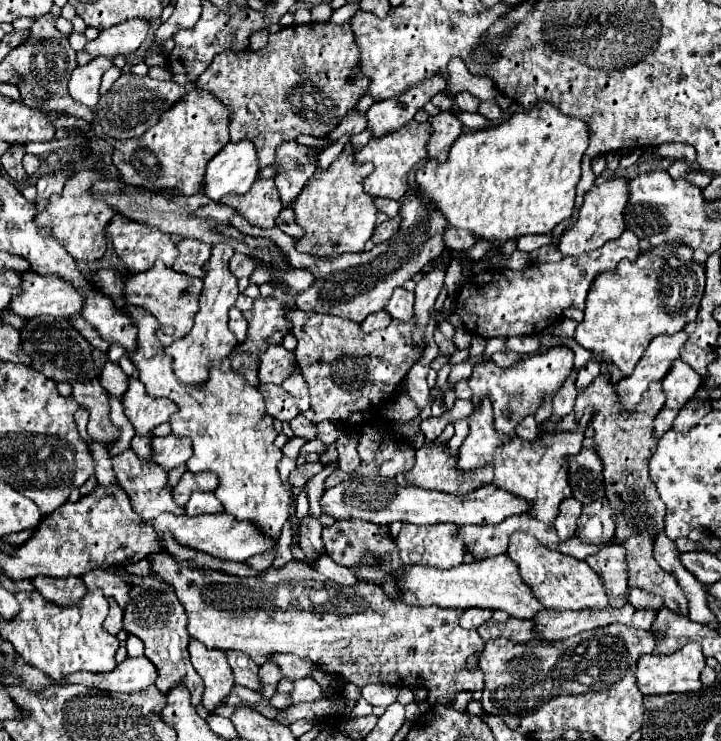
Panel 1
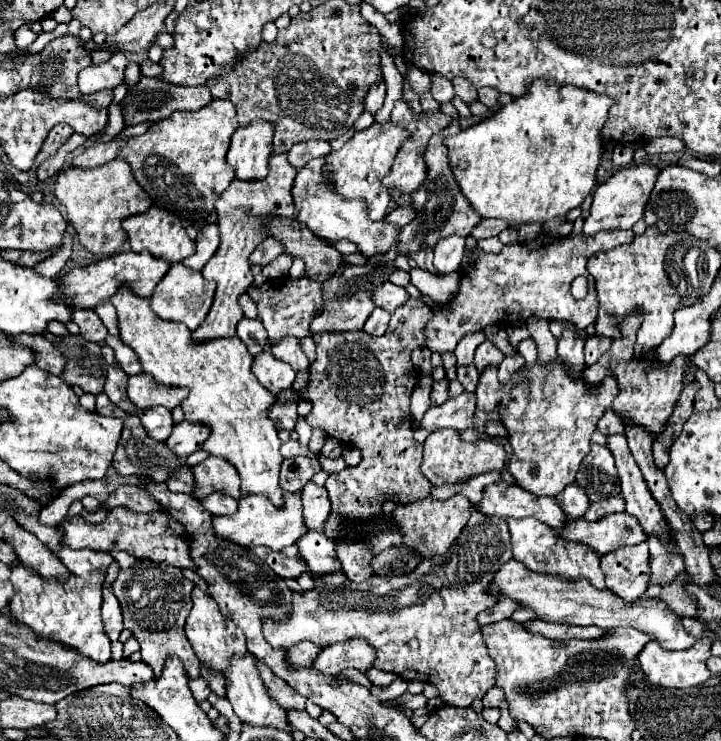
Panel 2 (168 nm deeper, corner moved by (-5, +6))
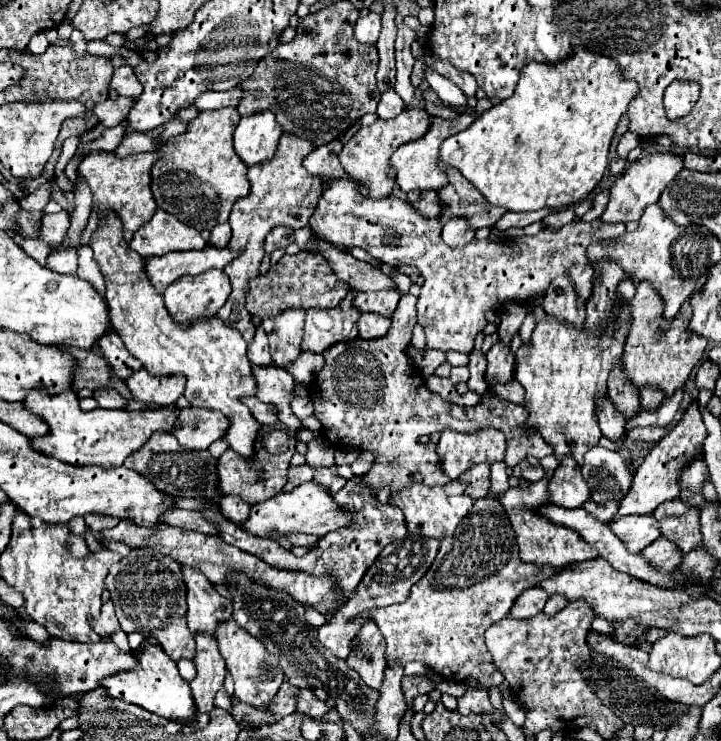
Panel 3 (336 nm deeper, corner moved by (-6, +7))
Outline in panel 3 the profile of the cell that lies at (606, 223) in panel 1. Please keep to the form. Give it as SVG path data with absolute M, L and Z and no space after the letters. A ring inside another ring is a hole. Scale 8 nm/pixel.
M657 152L657 154L647 154L639 160L635 160L609 188L609 202L607 208L601 214L601 222L631 222L631 220L639 220L643 210L649 204L655 204L657 198L661 196L661 192L665 190L665 186L679 174L679 170L683 168L681 156L669 154L669 152Z

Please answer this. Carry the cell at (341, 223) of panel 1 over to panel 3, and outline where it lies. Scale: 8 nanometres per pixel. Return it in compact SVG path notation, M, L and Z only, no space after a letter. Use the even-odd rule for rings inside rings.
M405 108L397 118L393 120L381 120L377 118L371 126L359 128L353 138L343 146L343 150L339 152L341 158L341 166L345 168L349 180L353 180L355 184L363 186L369 190L369 198L381 200L385 196L391 194L393 186L395 186L395 178L393 178L393 170L389 170L389 158L391 154L405 142L409 140L417 140L425 134L425 130L429 128L429 114L421 108Z

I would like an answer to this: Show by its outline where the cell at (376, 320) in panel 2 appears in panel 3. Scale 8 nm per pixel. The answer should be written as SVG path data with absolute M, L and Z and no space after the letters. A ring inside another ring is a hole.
M361 314L359 322L359 336L361 338L381 338L387 334L389 326L391 326L391 320L389 318L381 318L381 314Z

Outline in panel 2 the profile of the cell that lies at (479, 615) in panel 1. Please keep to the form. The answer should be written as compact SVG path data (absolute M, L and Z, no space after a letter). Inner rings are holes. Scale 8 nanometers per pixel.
M500 599L492 609L486 609L484 613L480 613L476 619L480 625L488 625L488 623L496 623L502 619L508 619L516 609L520 609L520 603L516 603L514 599Z

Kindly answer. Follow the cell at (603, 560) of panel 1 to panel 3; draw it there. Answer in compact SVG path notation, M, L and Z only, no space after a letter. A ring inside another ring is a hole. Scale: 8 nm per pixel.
M657 538L653 544L649 544L645 550L641 550L641 556L661 574L671 574L669 570L679 566L683 558L677 546L665 538Z

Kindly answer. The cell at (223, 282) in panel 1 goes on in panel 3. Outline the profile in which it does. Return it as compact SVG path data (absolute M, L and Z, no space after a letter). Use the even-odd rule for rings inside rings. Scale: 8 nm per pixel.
M283 134L279 140L277 154L271 158L271 162L263 162L261 166L249 168L247 178L251 182L251 190L245 198L237 198L237 202L233 204L233 210L229 214L229 226L233 230L233 236L231 236L227 248L237 250L239 256L223 268L231 280L233 292L229 294L229 300L225 302L225 306L217 312L217 318L221 318L227 326L237 328L247 342L253 340L255 326L251 324L251 314L245 308L245 294L247 294L249 280L257 278L257 274L259 274L259 264L263 260L265 236L275 226L289 226L289 228L307 226L309 216L313 214L313 206L317 204L317 198L321 196L321 178L311 176L301 166L301 160L311 150L313 150L311 142L305 142L301 138L291 138L291 134Z

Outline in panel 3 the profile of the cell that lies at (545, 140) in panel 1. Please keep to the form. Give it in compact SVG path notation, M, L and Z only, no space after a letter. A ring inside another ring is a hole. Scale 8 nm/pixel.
M577 50L577 54L573 54L573 58L569 58L569 62L561 62L557 66L529 62L521 70L521 78L519 78L519 84L517 84L513 96L507 98L507 100L503 100L499 106L493 106L487 112L483 112L467 130L449 136L441 144L439 156L441 156L441 160L445 164L453 164L485 196L485 200L489 204L493 204L493 206L503 206L505 210L511 210L511 212L529 212L529 210L541 210L541 208L555 208L555 210L559 210L559 208L565 208L565 206L571 206L575 202L585 200L591 194L591 190L597 186L597 182L603 178L605 168L609 164L609 160L607 160L609 158L609 144L611 144L615 126L621 120L621 116L625 114L627 104L637 94L637 90L639 88L637 88L635 82L625 80L621 76L617 62L613 62L611 58L603 58L599 54L591 54L589 50Z

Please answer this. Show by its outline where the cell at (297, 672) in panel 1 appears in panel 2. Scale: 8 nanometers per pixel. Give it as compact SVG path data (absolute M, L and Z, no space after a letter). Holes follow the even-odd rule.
M348 639L344 643L328 645L312 663L322 673L342 673L344 669L358 669L366 675L374 667L376 649L366 639Z

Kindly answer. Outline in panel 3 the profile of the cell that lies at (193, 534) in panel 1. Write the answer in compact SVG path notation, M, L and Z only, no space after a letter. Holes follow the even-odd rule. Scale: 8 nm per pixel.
M305 482L291 492L279 492L267 502L251 506L251 516L243 522L243 530L259 538L273 538L275 534L281 538L289 538L291 534L299 534L299 532L321 538L323 534L347 526L349 522L351 516L333 502L333 498L327 494L323 486Z

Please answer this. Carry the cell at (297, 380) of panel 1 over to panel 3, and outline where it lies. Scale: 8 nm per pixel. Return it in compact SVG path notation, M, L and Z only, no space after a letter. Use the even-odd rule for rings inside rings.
M285 310L277 318L265 318L261 324L269 336L271 358L275 366L289 366L301 354L305 310Z

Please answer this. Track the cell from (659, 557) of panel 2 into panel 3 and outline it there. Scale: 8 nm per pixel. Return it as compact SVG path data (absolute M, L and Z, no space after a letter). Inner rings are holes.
M673 498L657 506L651 516L661 524L661 536L675 542L683 556L701 544L697 508L691 508L679 498Z

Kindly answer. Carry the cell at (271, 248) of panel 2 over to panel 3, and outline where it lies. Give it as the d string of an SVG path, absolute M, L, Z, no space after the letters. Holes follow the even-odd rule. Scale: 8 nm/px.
M279 226L279 228L273 228L267 234L265 244L263 244L263 250L265 250L265 254L271 254L273 250L287 248L289 244L293 244L293 230L287 228L287 226Z

